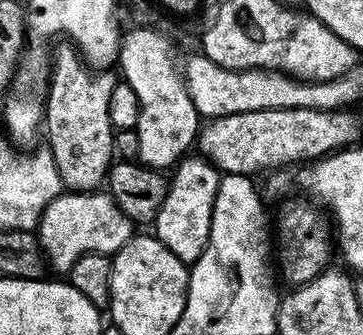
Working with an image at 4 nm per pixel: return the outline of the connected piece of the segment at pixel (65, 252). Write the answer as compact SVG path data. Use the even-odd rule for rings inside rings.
M61 192L44 209L38 226L38 240L47 264L66 275L87 253L115 255L134 235L134 222L114 203L111 193Z

